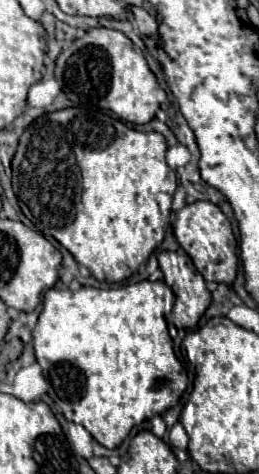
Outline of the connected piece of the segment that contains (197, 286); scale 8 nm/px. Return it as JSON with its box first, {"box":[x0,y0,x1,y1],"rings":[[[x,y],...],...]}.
{"box":[158,251,212,329],"rings":[[[162,251],[158,263],[164,273],[164,283],[176,297],[172,323],[178,329],[194,329],[212,299],[204,277],[196,271],[192,259],[180,251]]]}

